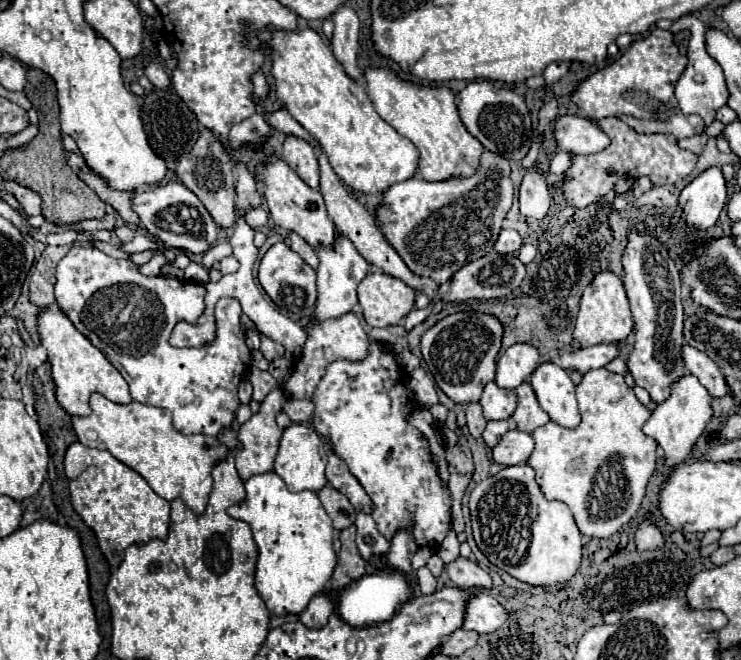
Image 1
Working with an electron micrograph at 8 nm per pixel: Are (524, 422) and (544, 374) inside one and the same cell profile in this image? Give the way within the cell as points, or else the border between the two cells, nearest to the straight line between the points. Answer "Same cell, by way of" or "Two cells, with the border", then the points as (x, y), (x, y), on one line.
Two cells, with the border (529, 380), (539, 406), (547, 412), (550, 419)

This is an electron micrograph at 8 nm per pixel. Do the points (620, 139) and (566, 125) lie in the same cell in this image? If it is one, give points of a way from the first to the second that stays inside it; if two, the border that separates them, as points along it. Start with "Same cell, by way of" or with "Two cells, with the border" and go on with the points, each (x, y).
Two cells, with the border (572, 155), (598, 154), (599, 152), (602, 152), (605, 148), (609, 147), (609, 137), (597, 125), (594, 125), (590, 121), (590, 119)

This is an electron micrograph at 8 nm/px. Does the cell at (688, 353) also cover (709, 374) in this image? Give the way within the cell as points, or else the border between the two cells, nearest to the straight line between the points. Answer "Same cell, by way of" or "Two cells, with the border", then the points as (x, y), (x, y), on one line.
Same cell, by way of (703, 363)

